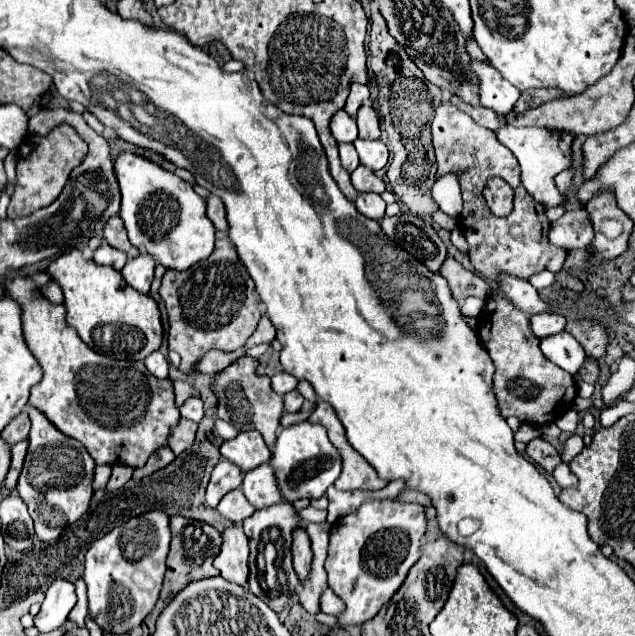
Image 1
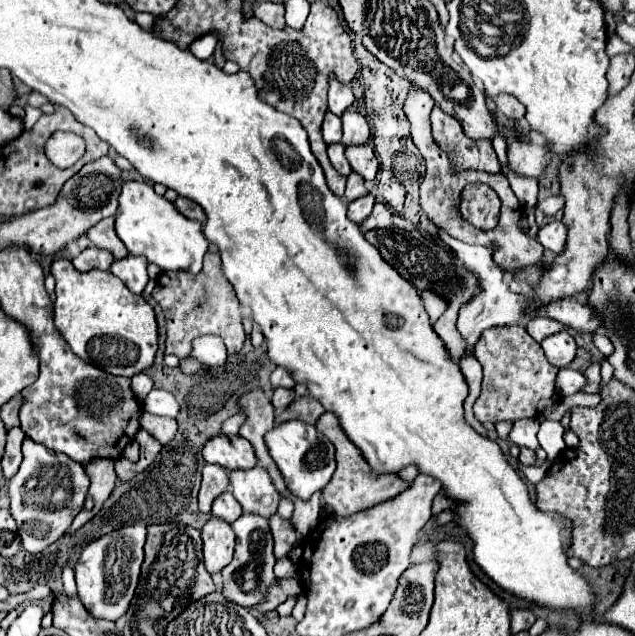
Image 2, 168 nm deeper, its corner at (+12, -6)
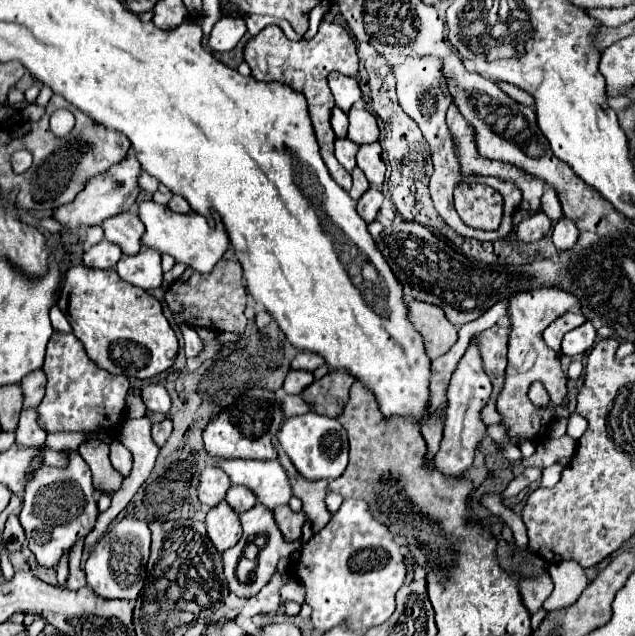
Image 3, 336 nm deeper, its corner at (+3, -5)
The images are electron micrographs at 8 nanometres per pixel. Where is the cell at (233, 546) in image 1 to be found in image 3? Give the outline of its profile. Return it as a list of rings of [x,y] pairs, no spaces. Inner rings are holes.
[[[225,500],[207,512],[205,526],[207,526],[207,536],[211,538],[211,542],[219,552],[225,552],[227,548],[235,546],[241,538],[239,516]]]

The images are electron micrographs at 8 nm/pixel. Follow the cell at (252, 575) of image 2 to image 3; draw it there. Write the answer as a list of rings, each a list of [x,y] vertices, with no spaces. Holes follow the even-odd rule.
[[[255,504],[251,510],[243,512],[239,518],[241,518],[241,524],[243,524],[243,536],[241,536],[241,540],[239,540],[233,548],[229,548],[229,550],[223,552],[223,558],[225,558],[223,568],[225,568],[225,578],[227,578],[227,584],[229,584],[229,590],[231,590],[233,594],[237,594],[237,596],[251,598],[251,596],[259,594],[259,590],[261,590],[261,588],[271,580],[271,576],[277,572],[277,562],[279,562],[281,558],[291,556],[293,552],[297,552],[297,550],[303,546],[303,540],[299,538],[299,540],[295,540],[295,542],[287,542],[287,540],[283,538],[283,534],[279,532],[271,510],[265,508],[265,506],[261,506],[261,504]],[[249,542],[257,544],[257,548],[259,548],[257,566],[255,566],[255,572],[253,572],[253,580],[251,580],[251,582],[239,582],[235,570],[237,570],[237,562],[239,562],[239,558],[241,558],[241,554],[243,554],[243,548],[245,548]]]

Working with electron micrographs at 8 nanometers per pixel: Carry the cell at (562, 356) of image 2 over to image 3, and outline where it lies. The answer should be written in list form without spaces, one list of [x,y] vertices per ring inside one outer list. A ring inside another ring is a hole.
[[[585,322],[583,326],[571,330],[569,334],[565,334],[563,338],[563,344],[561,344],[561,350],[563,354],[567,356],[577,356],[577,354],[585,354],[593,342],[595,342],[595,328],[591,322]]]

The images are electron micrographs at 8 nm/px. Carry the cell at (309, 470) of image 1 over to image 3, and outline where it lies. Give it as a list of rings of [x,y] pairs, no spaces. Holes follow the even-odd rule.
[[[315,412],[291,416],[277,434],[277,440],[285,450],[285,454],[291,458],[291,462],[295,464],[295,468],[299,470],[299,474],[305,476],[307,480],[321,480],[321,478],[333,480],[347,468],[349,460],[347,434],[339,424],[339,420],[335,418],[327,418]]]

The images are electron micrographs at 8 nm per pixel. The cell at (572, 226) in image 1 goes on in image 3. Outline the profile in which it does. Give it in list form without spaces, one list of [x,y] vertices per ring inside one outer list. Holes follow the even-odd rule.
[[[563,216],[553,224],[553,244],[559,250],[569,250],[577,242],[577,236],[579,236],[579,230],[571,218]]]

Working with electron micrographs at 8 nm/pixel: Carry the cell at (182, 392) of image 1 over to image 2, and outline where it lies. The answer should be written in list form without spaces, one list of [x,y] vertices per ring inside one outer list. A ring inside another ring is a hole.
[[[144,413],[142,415],[142,427],[148,429],[148,433],[154,435],[156,441],[160,441],[162,445],[170,443],[172,437],[178,431],[178,423],[172,417],[160,417],[160,415],[152,415],[152,413]]]

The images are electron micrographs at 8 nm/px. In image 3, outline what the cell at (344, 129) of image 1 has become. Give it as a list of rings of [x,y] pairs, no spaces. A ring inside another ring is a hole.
[[[337,106],[331,112],[331,126],[333,126],[337,138],[347,138],[347,114]]]

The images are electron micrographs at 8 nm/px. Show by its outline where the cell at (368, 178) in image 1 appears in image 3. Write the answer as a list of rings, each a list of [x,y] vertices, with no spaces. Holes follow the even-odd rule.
[[[355,168],[355,170],[351,172],[351,176],[353,176],[353,188],[349,190],[349,194],[351,194],[353,200],[359,200],[361,194],[365,194],[365,190],[369,188],[369,182],[367,182],[365,174],[363,174],[359,168]]]

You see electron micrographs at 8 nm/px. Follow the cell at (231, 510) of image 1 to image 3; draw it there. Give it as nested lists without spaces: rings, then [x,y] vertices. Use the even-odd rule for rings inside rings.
[[[231,486],[231,488],[227,490],[225,500],[227,500],[229,506],[231,506],[235,512],[239,512],[239,514],[245,512],[245,510],[249,510],[249,508],[257,502],[253,490],[249,490],[247,486]]]

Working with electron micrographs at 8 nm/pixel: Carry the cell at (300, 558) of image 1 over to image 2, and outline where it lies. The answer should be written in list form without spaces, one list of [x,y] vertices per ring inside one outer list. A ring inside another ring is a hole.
[[[272,515],[270,519],[270,529],[274,535],[274,555],[276,559],[286,559],[288,553],[294,549],[298,541],[298,533],[292,527],[290,521],[282,519],[280,515]]]

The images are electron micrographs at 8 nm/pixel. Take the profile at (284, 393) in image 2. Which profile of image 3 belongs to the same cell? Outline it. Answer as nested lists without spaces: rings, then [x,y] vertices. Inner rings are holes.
[[[291,370],[285,378],[285,392],[287,394],[301,394],[313,382],[313,372],[307,370]]]

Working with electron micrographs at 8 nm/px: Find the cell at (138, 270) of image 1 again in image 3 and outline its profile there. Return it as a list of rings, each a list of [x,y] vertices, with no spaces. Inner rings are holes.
[[[141,250],[135,256],[123,256],[117,262],[117,274],[121,280],[143,288],[153,290],[163,284],[163,270],[161,270],[161,254],[157,250]]]

